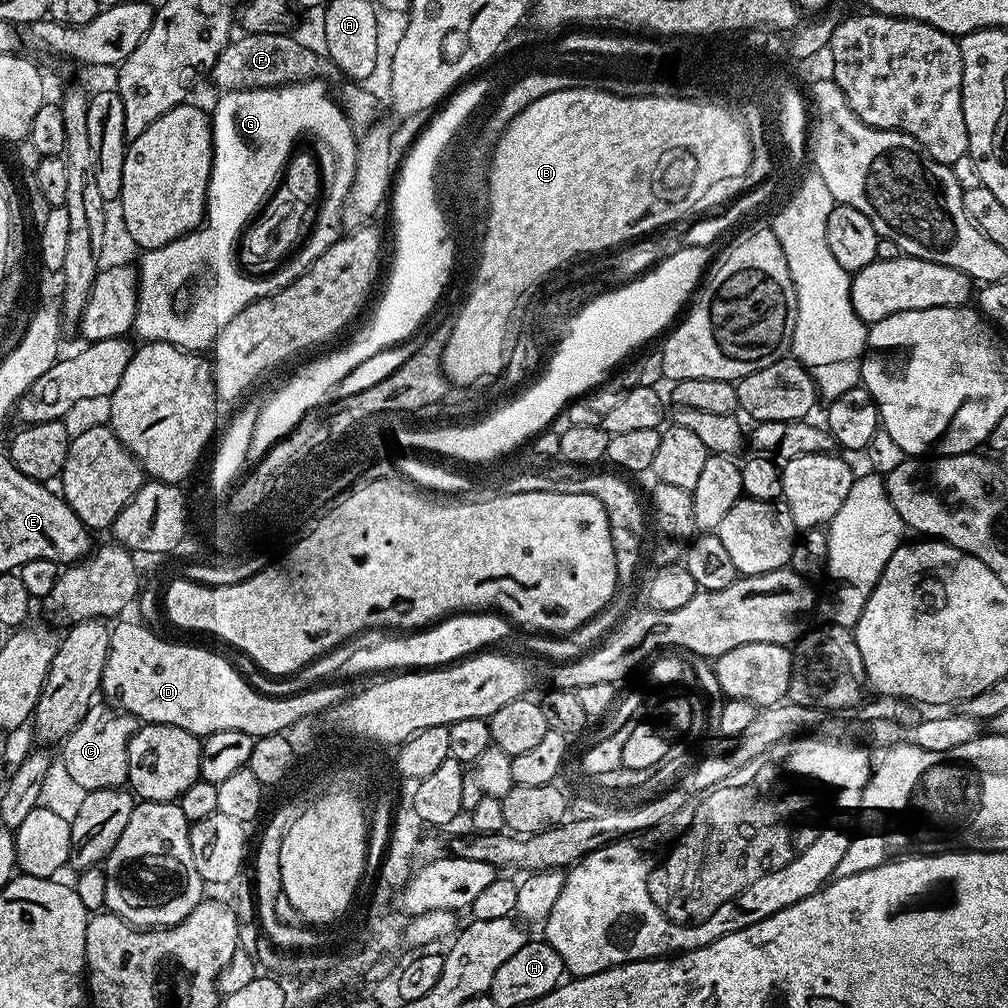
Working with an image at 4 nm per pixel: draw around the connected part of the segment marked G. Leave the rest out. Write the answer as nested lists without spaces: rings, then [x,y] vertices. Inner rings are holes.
[[[312,79],[312,80],[305,80],[303,82],[296,82],[295,84],[286,84],[286,85],[283,85],[281,87],[244,88],[240,91],[225,91],[223,93],[223,95],[220,96],[222,98],[221,98],[220,101],[217,102],[216,109],[214,109],[214,110],[211,109],[211,112],[210,112],[210,119],[212,121],[212,173],[210,174],[210,182],[208,183],[208,207],[206,209],[206,215],[204,217],[204,223],[201,224],[200,227],[196,229],[196,231],[189,232],[188,235],[183,236],[183,238],[180,239],[180,240],[175,240],[174,242],[170,242],[169,244],[167,244],[166,246],[162,246],[161,248],[149,248],[149,249],[147,249],[147,251],[145,251],[143,253],[143,255],[141,255],[141,256],[144,256],[144,257],[141,258],[140,264],[138,263],[138,279],[140,281],[140,299],[137,300],[137,302],[136,302],[136,323],[134,325],[134,332],[135,332],[135,335],[138,334],[138,335],[141,336],[139,338],[141,341],[144,341],[144,342],[166,341],[168,344],[178,345],[179,348],[183,349],[184,351],[202,352],[202,351],[205,351],[206,349],[209,349],[212,346],[212,344],[215,343],[215,340],[216,340],[218,334],[222,331],[222,329],[224,329],[226,326],[228,326],[230,320],[232,320],[232,318],[234,318],[238,314],[240,314],[242,312],[242,310],[244,310],[246,308],[246,306],[248,306],[250,304],[250,302],[256,301],[260,297],[266,297],[270,293],[276,292],[277,289],[279,289],[279,288],[285,288],[286,285],[290,284],[290,282],[296,281],[302,275],[302,273],[304,273],[309,268],[309,266],[311,266],[313,264],[314,261],[316,261],[319,257],[322,256],[322,254],[324,254],[326,252],[326,250],[330,247],[330,245],[332,245],[336,240],[339,239],[339,237],[341,235],[341,232],[342,232],[342,225],[343,225],[343,220],[341,218],[341,210],[344,208],[345,199],[347,198],[347,196],[349,194],[350,186],[352,186],[353,182],[354,182],[354,174],[357,172],[357,143],[358,143],[358,139],[355,136],[351,127],[349,126],[349,123],[347,122],[347,118],[346,118],[345,114],[343,113],[339,103],[333,98],[333,96],[331,98],[326,86],[327,86],[327,83],[325,81],[322,81],[321,79]],[[304,135],[308,135],[308,136],[312,136],[314,138],[318,138],[326,144],[332,144],[328,148],[328,150],[330,152],[330,155],[328,155],[327,158],[324,158],[324,163],[321,165],[321,175],[323,176],[323,178],[325,180],[325,191],[324,191],[323,200],[321,201],[321,205],[320,205],[320,212],[319,212],[318,216],[316,217],[316,225],[313,228],[311,235],[304,242],[303,246],[282,267],[278,268],[275,272],[271,273],[270,275],[267,275],[265,278],[259,279],[259,280],[262,280],[262,281],[256,282],[254,280],[257,280],[257,279],[251,278],[249,275],[243,274],[241,271],[239,271],[240,270],[239,265],[237,263],[234,263],[235,258],[237,257],[237,254],[238,254],[236,247],[237,247],[238,241],[239,241],[244,229],[248,227],[250,221],[253,219],[253,217],[255,217],[256,213],[260,211],[264,201],[267,200],[268,197],[272,195],[272,190],[273,190],[273,188],[276,187],[276,185],[277,185],[286,165],[287,165],[288,157],[289,157],[290,153],[293,151],[293,149],[295,149],[297,147],[296,139],[298,139],[298,138],[300,138]]]

